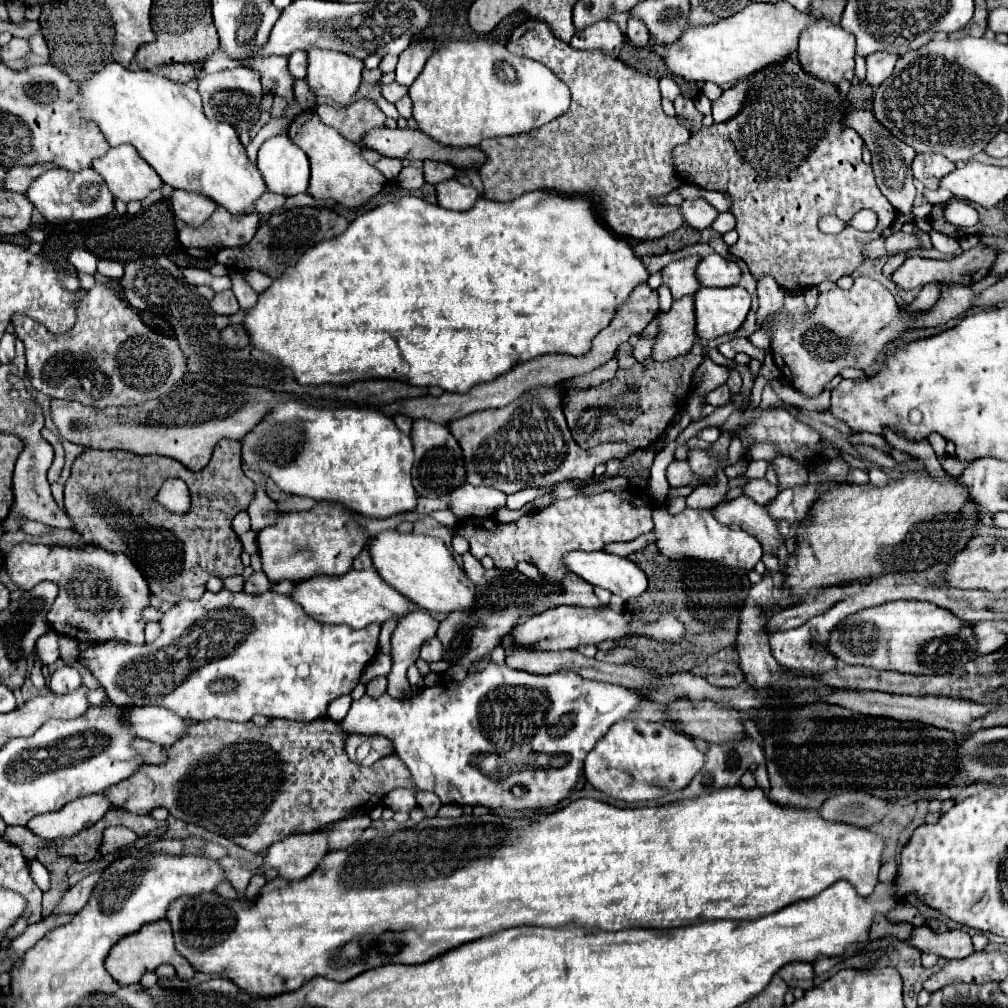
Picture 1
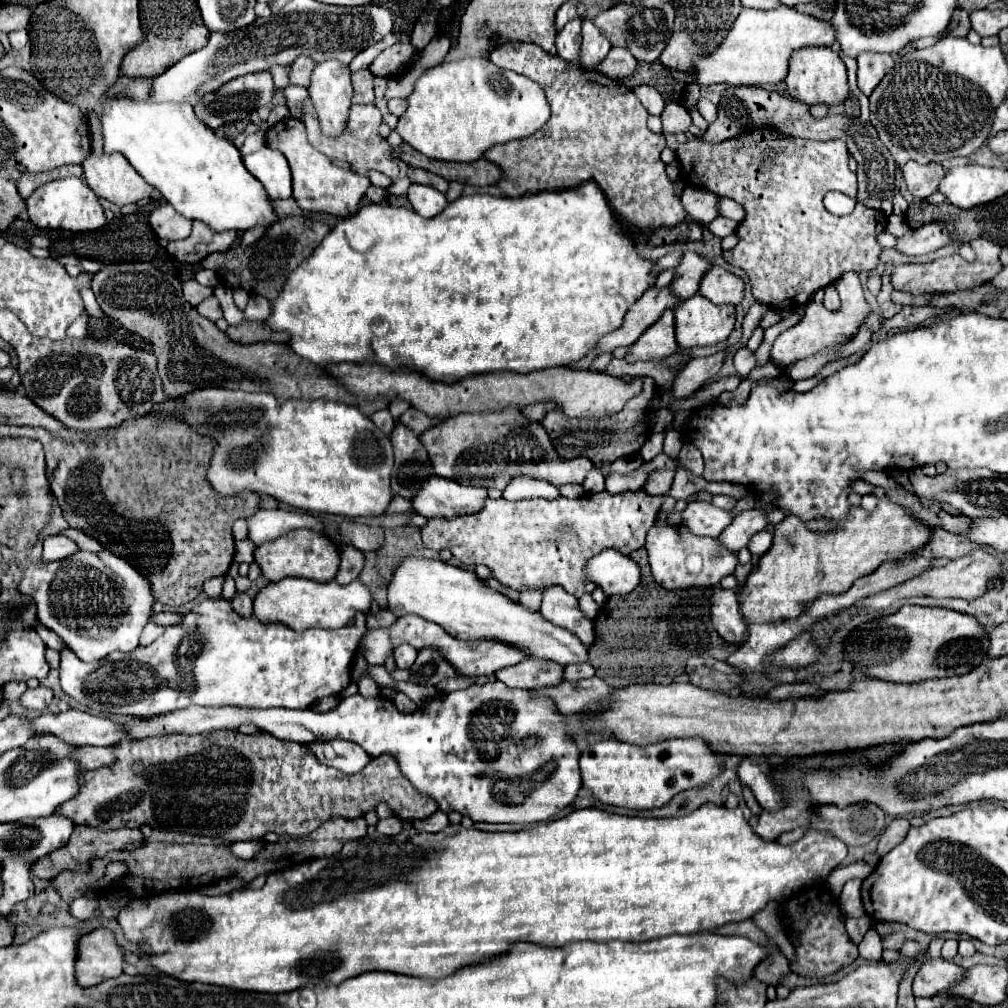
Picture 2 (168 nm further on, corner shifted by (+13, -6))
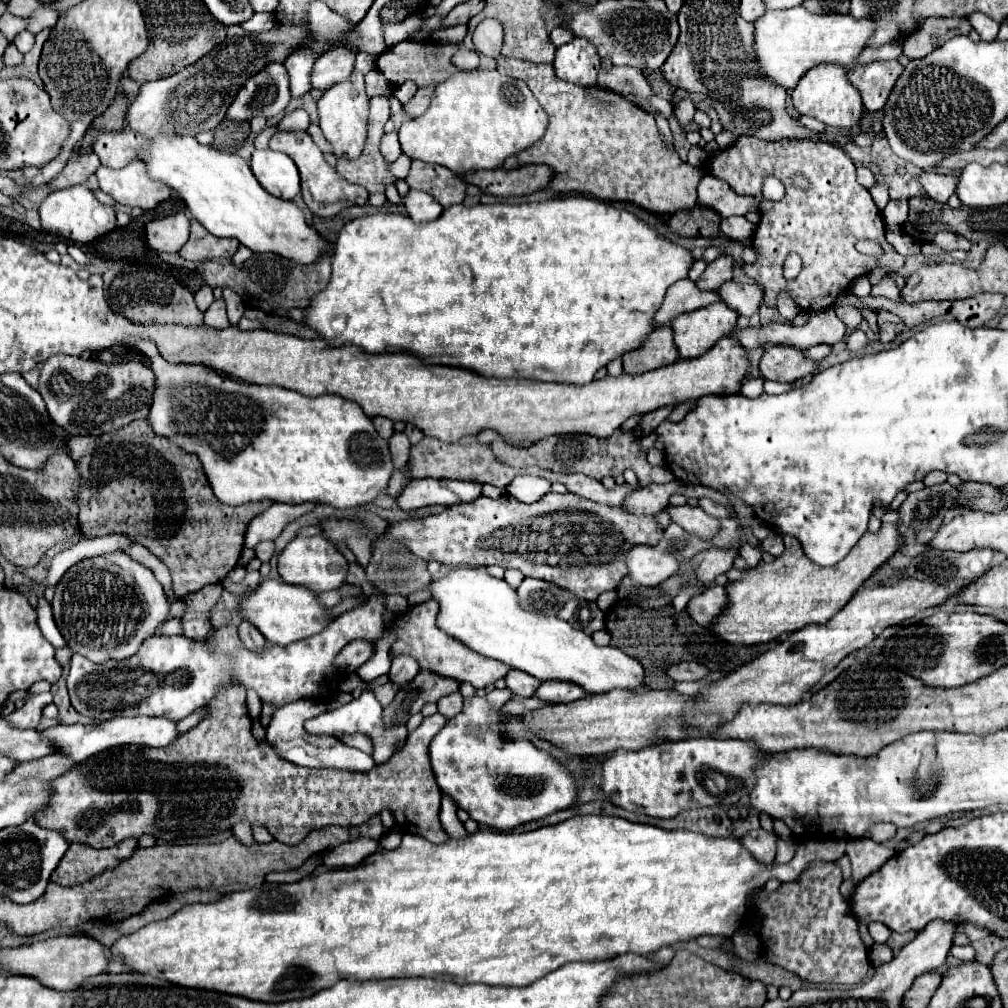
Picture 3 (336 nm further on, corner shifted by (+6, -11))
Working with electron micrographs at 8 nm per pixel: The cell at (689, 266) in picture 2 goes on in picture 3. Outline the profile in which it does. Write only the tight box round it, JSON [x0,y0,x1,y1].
[696,256,734,290]

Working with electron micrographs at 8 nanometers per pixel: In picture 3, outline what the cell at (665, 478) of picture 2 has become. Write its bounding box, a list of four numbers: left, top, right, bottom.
[622,480,720,516]

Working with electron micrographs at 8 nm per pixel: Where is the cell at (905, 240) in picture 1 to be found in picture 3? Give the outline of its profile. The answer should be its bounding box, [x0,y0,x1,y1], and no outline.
[932,230,972,252]

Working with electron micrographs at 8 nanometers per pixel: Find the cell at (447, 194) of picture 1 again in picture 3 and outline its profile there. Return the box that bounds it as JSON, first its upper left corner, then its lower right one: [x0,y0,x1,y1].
[404,190,442,222]

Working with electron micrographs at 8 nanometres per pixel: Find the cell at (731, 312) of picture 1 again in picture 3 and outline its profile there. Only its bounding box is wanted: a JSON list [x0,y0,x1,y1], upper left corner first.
[670,302,738,358]

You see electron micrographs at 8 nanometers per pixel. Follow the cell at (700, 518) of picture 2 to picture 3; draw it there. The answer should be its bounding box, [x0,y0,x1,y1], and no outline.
[666,506,718,540]

